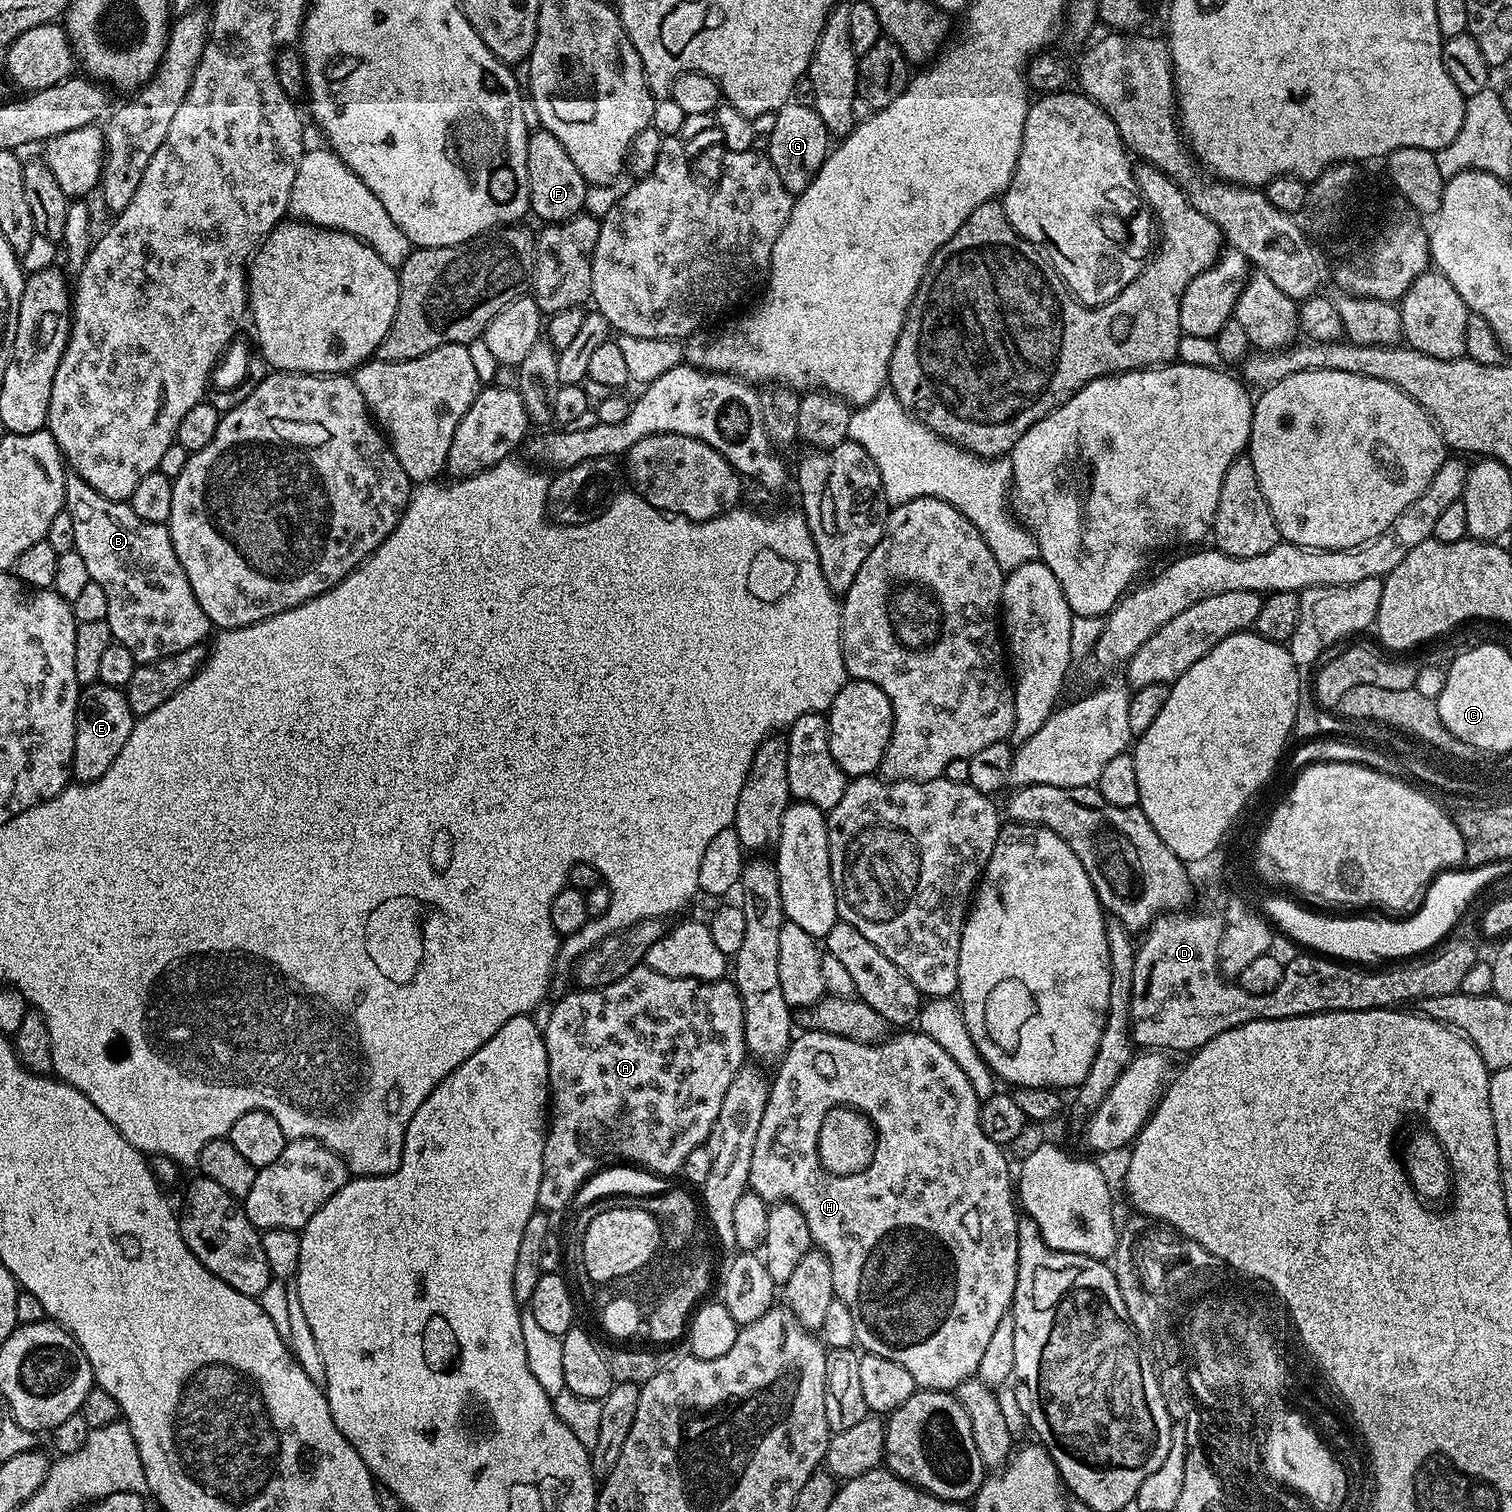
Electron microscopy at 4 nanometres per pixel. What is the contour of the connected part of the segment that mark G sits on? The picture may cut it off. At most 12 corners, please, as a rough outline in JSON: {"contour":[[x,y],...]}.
{"contour":[[812,104],[776,113],[766,155],[799,194],[824,165],[830,133]]}

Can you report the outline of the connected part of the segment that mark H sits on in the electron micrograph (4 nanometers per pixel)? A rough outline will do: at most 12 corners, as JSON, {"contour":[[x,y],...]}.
{"contour":[[801,1031],[748,1186],[856,1344],[977,1375],[1018,1204],[925,1032]]}

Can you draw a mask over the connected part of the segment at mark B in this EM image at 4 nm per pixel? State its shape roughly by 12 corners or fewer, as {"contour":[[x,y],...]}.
{"contour":[[64,477],[74,550],[141,664],[205,643],[167,524]]}

